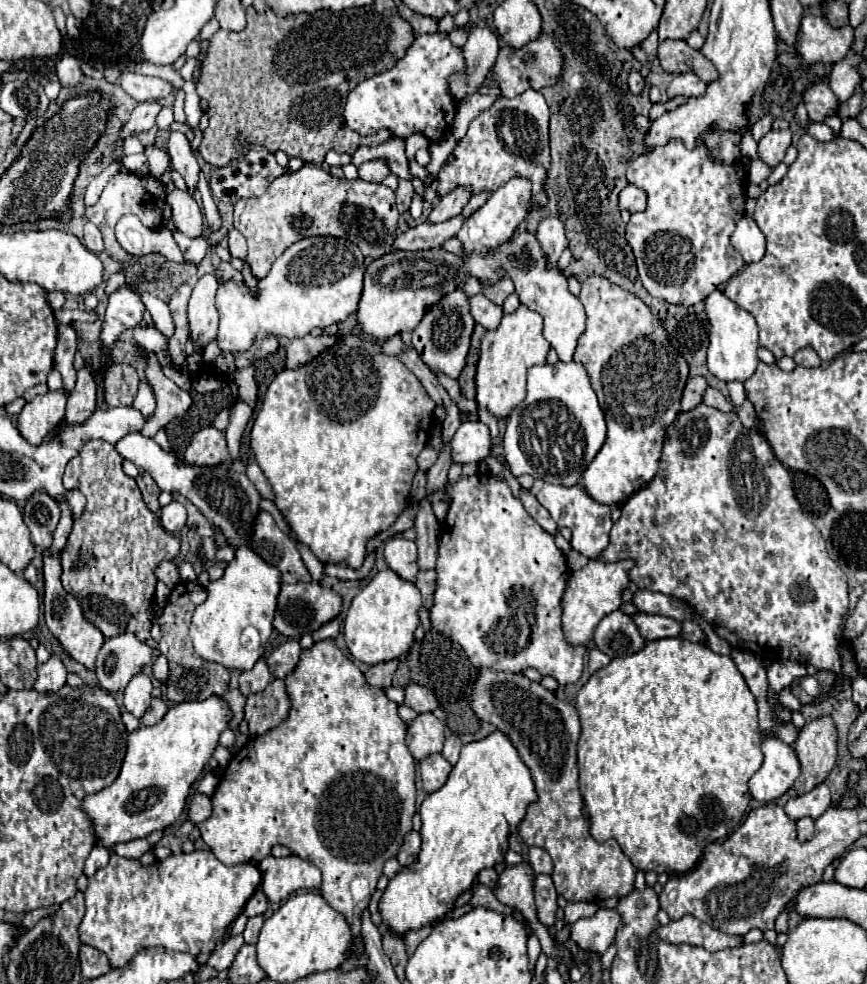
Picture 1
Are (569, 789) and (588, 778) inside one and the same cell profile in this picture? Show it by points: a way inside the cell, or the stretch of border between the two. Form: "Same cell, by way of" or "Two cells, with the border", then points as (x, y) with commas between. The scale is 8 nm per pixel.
Two cells, with the border (580, 725), (581, 735), (577, 750), (578, 781), (584, 800), (584, 813), (589, 817), (590, 833), (594, 838)

